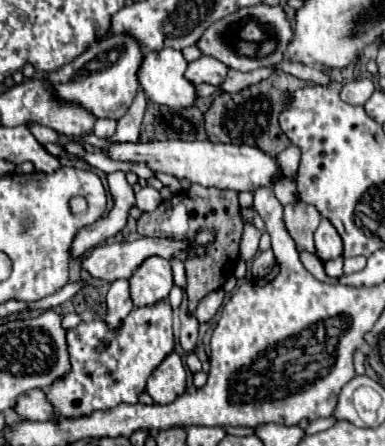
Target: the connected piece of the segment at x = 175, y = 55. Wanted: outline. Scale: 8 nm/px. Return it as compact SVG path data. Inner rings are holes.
M160 49L154 53L146 53L138 69L138 81L146 97L172 109L194 105L194 85L184 79L186 65L188 61L176 49Z

